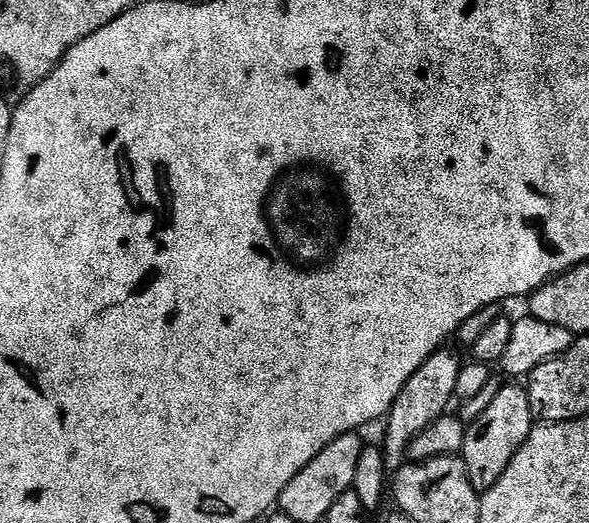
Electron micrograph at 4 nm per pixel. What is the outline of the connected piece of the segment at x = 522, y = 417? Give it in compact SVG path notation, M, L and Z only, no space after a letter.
M500 386L497 397L493 397L492 403L485 408L485 413L467 424L461 458L475 491L488 491L493 489L493 485L497 485L497 481L501 481L501 473L509 469L509 461L513 461L521 445L525 445L532 426L526 386Z

